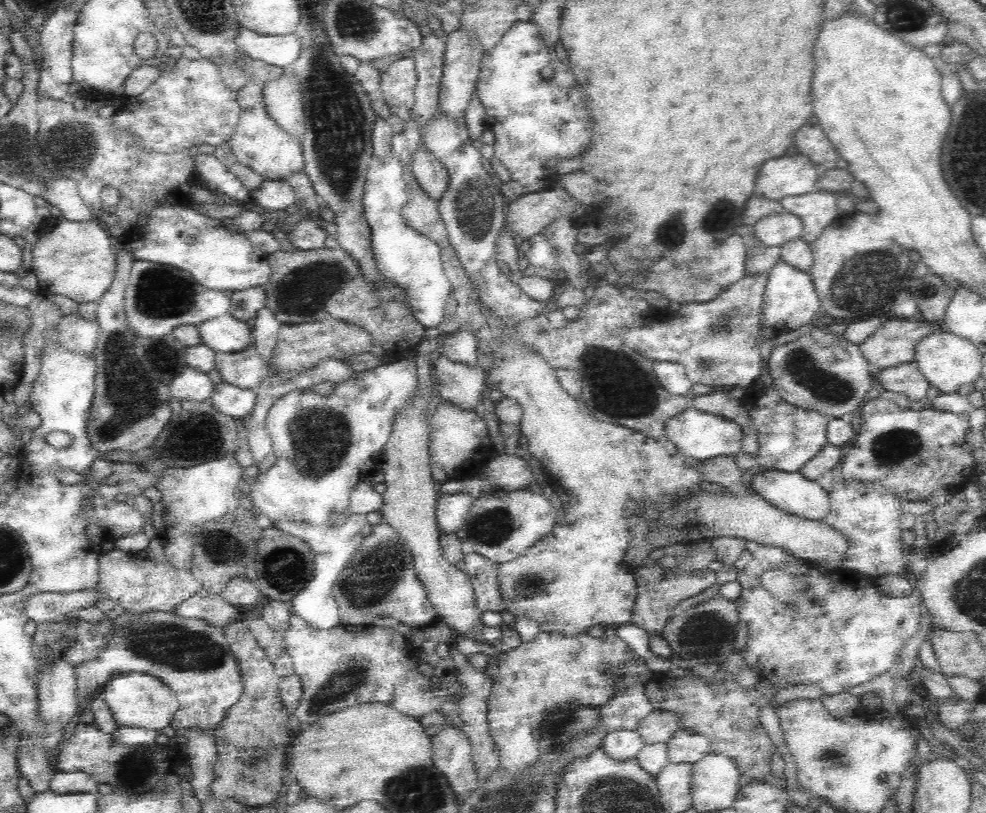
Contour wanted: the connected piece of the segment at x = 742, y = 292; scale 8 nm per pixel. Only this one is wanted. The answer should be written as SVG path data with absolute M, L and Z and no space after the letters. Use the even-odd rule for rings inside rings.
M768 273L745 274L708 302L682 303L662 322L618 330L624 345L653 361L677 362L686 367L693 384L706 384L718 390L736 386L748 388L762 368L762 357L756 338L760 334L760 316Z

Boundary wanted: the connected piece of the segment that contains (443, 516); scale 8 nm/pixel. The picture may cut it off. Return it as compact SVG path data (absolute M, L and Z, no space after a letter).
M438 494L436 521L441 533L456 533L465 520L473 498L464 494Z

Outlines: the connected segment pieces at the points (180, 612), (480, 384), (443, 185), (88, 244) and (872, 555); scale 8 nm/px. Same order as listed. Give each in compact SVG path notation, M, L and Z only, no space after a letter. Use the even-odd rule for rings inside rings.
M201 589L197 594L180 602L172 613L182 618L200 619L223 629L237 618L239 612L235 606L226 602L221 595L214 595Z
M440 355L432 361L436 398L474 409L485 389L485 375L477 364L470 366Z
M420 147L413 154L410 171L419 187L423 188L431 199L438 202L448 188L448 169L436 160L436 157L430 151Z
M64 218L64 230L43 230L33 245L31 270L38 278L39 292L50 292L68 296L78 303L96 302L110 288L115 274L116 256L110 247L111 234L98 219L88 221L69 221Z
M835 465L830 474L836 478L827 489L830 513L820 522L828 524L846 539L848 550L839 562L841 568L854 570L868 577L890 573L908 573L908 560L903 555L900 516L905 511L905 500L894 495L882 483L848 483L842 478L842 465Z

